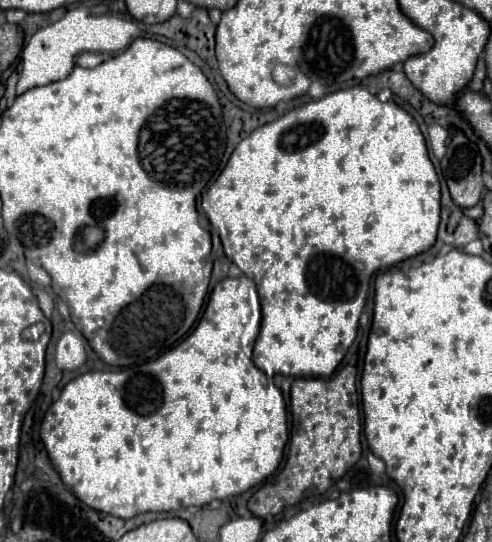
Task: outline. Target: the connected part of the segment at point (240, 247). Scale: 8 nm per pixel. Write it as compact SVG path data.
M350 87L336 93L327 93L318 101L310 101L304 107L292 109L284 117L258 127L246 139L242 139L240 145L234 149L228 165L216 179L216 183L202 194L201 208L211 226L218 231L224 253L242 269L246 277L254 279L256 283L256 291L260 295L260 305L262 305L262 329L254 343L252 359L254 365L262 369L268 378L277 373L292 375L292 377L301 375L331 377L339 368L352 341L356 339L358 317L364 309L370 275L376 273L378 269L396 265L408 257L428 251L436 241L436 231L440 223L440 181L428 157L426 141L422 137L418 123L394 101L382 103L392 99L392 96L389 89L382 91L376 97L364 87Z

